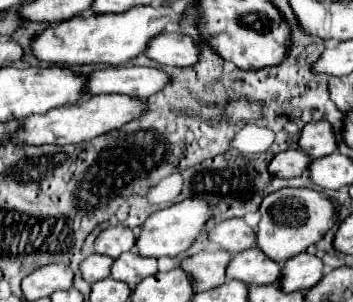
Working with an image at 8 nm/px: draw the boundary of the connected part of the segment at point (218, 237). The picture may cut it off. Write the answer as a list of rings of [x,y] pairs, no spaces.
[[[232,218],[216,224],[216,228],[208,232],[208,238],[230,254],[238,254],[250,246],[256,246],[256,234],[242,218]]]

